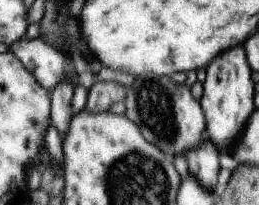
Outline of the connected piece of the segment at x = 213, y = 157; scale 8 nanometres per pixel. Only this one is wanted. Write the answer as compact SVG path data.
M206 139L192 151L186 151L188 171L206 185L206 189L216 189L218 185L218 173L220 173L220 155L216 145L212 145L212 139Z

